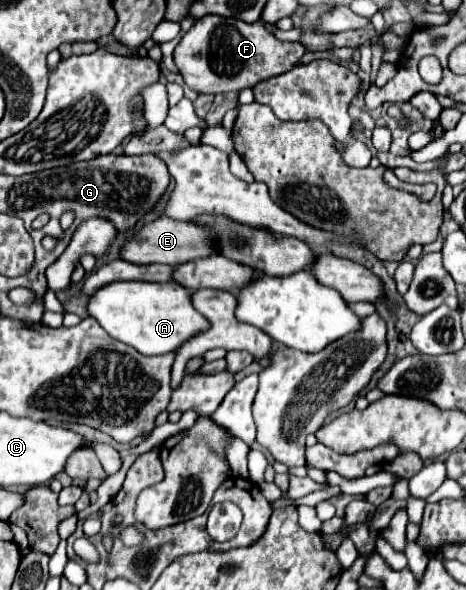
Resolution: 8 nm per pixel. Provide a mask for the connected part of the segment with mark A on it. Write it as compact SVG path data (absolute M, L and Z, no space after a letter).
M116 281L112 285L98 289L90 297L88 313L90 313L90 317L98 319L98 323L106 329L106 333L110 333L114 339L134 347L142 355L162 355L162 353L176 351L178 347L182 347L182 343L192 339L194 335L200 335L202 331L210 329L210 321L204 315L200 315L200 311L196 311L196 307L192 305L192 293L174 281L170 281L170 283Z

